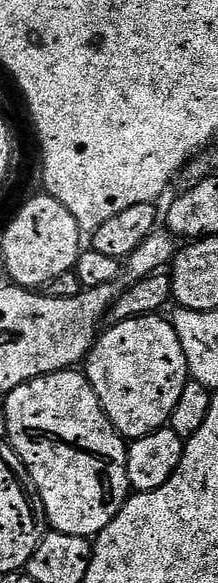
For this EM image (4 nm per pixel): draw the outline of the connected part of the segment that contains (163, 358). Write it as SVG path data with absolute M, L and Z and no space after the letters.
M155 314L132 318L119 324L110 324L95 339L94 349L84 361L84 374L100 406L105 410L114 429L130 442L144 438L158 428L169 425L172 410L176 410L176 402L180 402L180 393L184 391L188 379L184 346L180 346L180 338L176 334L173 323L169 319L161 320L162 318L161 315Z

